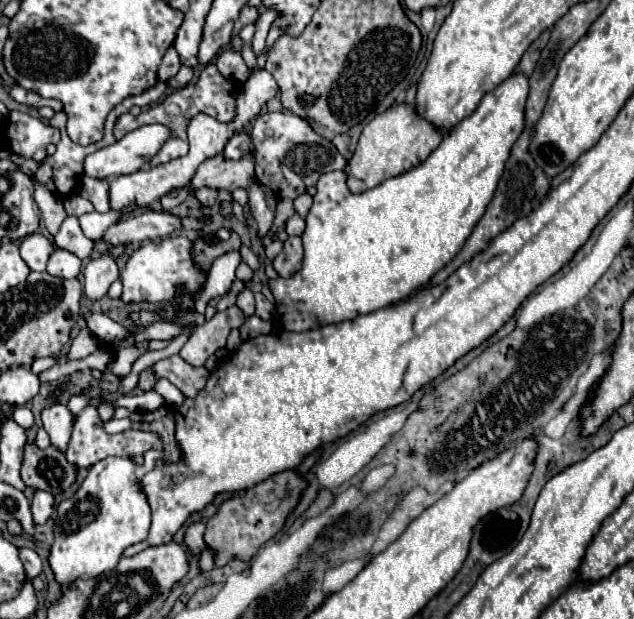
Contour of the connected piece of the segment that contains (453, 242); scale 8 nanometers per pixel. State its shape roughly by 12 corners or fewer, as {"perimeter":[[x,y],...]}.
{"perimeter":[[514,73],[404,175],[318,179],[308,331],[398,303],[464,247],[526,129]]}

